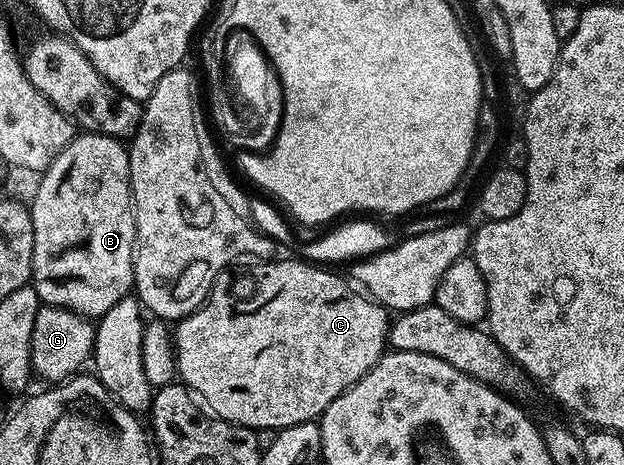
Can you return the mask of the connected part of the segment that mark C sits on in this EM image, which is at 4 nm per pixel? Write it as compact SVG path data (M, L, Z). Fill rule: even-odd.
M284 258L281 262L276 262L277 260L256 260L251 264L241 265L244 266L241 270L223 270L216 278L204 305L199 306L195 312L187 314L185 318L181 318L175 323L176 374L179 381L187 386L193 394L197 395L199 401L215 417L224 418L235 426L248 426L254 431L262 428L274 428L282 431L288 426L300 425L303 422L319 419L325 408L344 390L349 390L362 376L366 376L366 372L370 372L370 368L374 368L374 364L378 364L378 360L386 352L388 327L390 325L389 311L379 302L373 302L367 294L353 288L347 281L344 283L338 275L331 274L328 271L331 269L297 258Z

